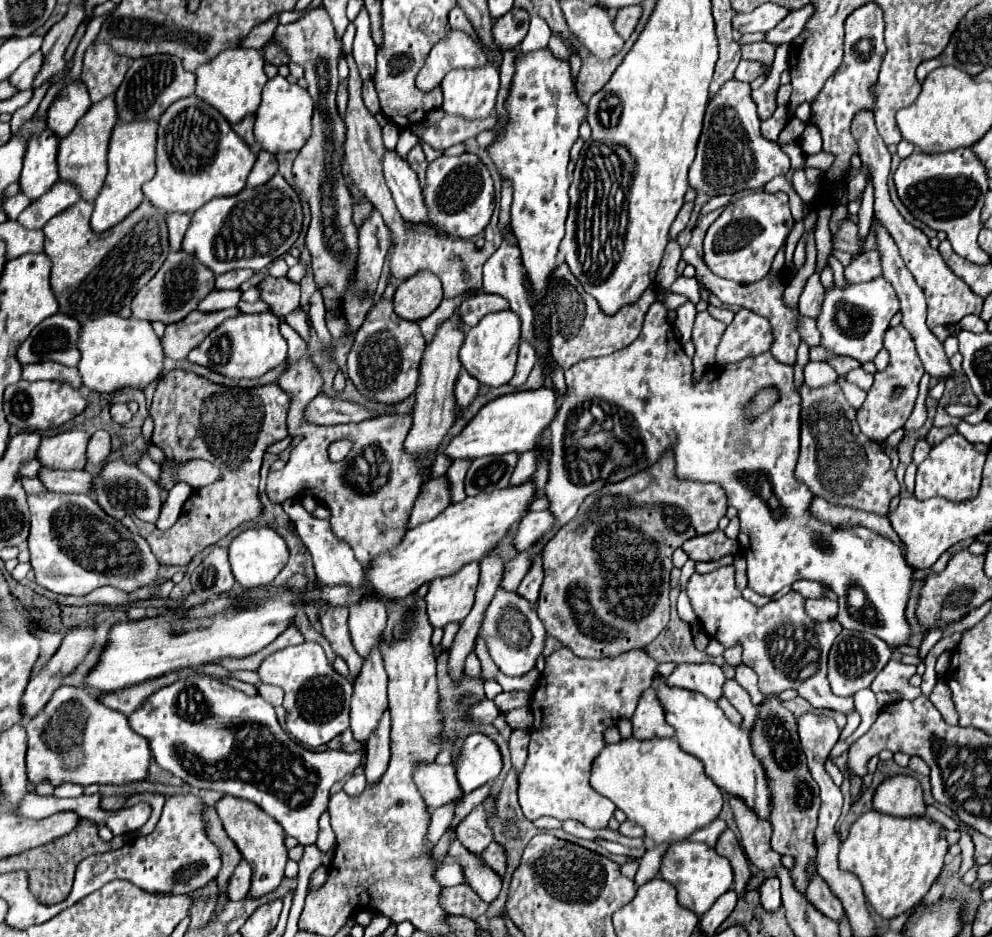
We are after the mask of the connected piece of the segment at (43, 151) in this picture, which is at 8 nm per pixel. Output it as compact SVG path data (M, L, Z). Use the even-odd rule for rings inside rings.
M49 128L29 140L19 182L21 190L31 200L37 200L59 180L57 148L59 148L59 138Z

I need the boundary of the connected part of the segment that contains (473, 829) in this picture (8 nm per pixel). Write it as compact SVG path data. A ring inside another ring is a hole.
M487 798L479 806L471 810L471 814L459 824L457 828L457 840L469 850L469 852L483 852L489 842L493 840L491 828L487 826L487 818L491 814L493 800Z

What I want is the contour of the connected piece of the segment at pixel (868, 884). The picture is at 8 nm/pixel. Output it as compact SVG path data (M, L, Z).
M869 810L851 824L849 836L839 850L839 866L861 880L865 898L885 920L891 920L915 908L929 892L949 848L945 834L947 830L927 816L893 818Z

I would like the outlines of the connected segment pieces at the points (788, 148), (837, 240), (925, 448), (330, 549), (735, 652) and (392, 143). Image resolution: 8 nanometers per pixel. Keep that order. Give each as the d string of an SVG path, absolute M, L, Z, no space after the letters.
M797 142L785 144L785 146L781 146L781 150L791 158L791 170L789 170L789 174L787 174L787 178L791 180L793 172L795 172L797 168L803 168L803 164L805 164L805 154L803 154L803 150L799 148L799 144L797 144Z
M843 220L837 236L833 238L833 248L849 252L851 256L859 256L863 252L863 238L857 232L857 224L851 220Z
M925 439L918 441L912 453L914 464L918 465L919 463L923 462L923 460L925 460L925 458L928 456L930 450L931 446Z
M294 498L283 502L282 508L290 517L295 532L307 546L307 550L313 558L317 580L321 580L321 584L349 584L353 588L359 588L365 582L363 566L357 562L349 544L345 544L343 540L337 540L337 536L333 536L333 532L329 528L329 520L314 518L301 506L300 500Z
M740 645L728 648L723 653L725 661L732 666L737 666L742 662L741 656L742 656L742 648Z
M387 122L387 124L383 126L383 142L385 142L385 148L387 148L387 150L395 150L397 138L399 138L397 126L391 124L391 122Z

